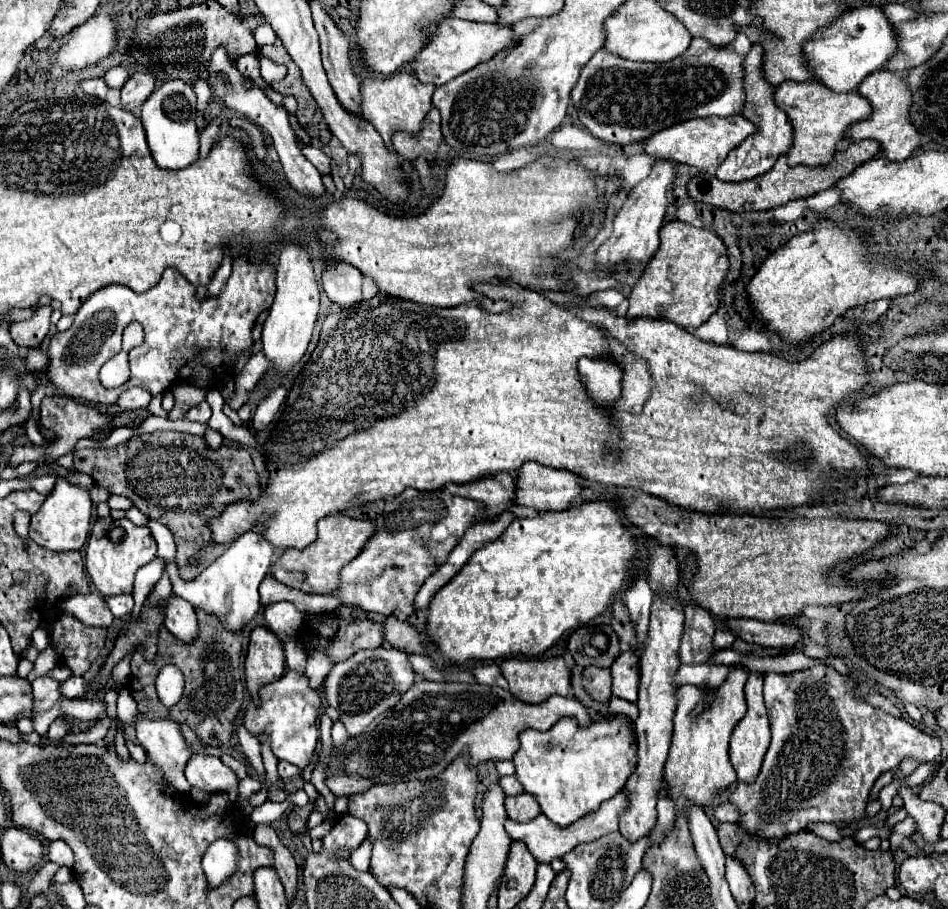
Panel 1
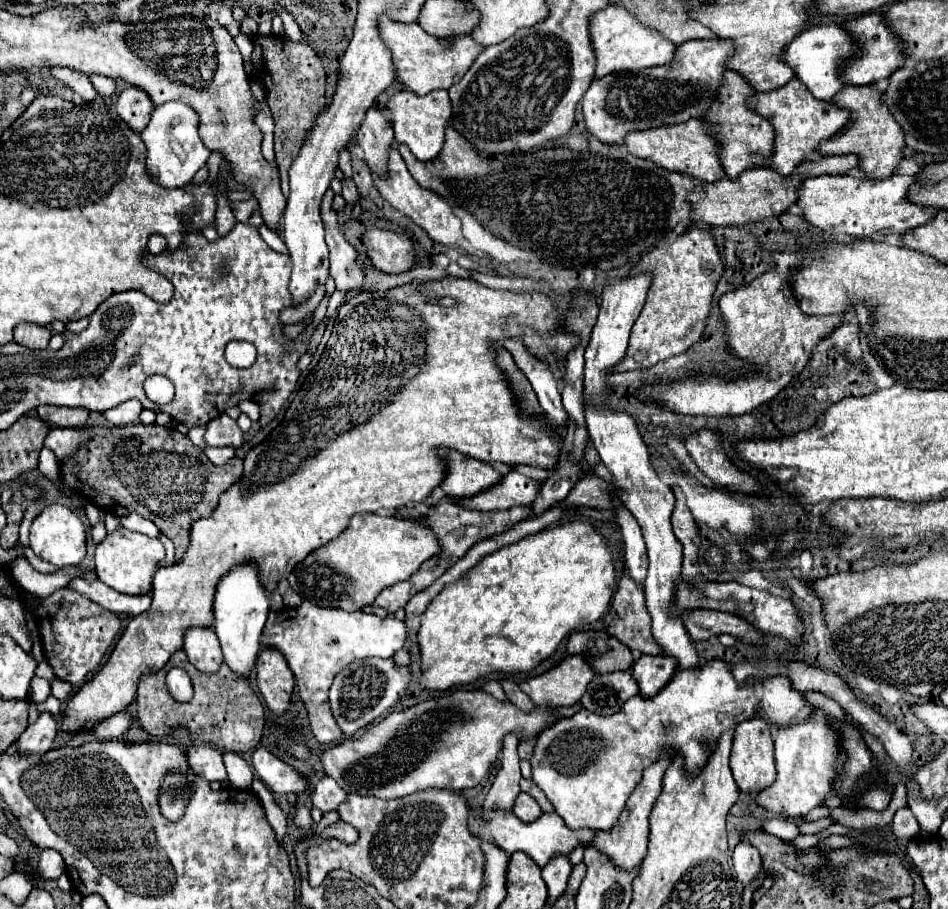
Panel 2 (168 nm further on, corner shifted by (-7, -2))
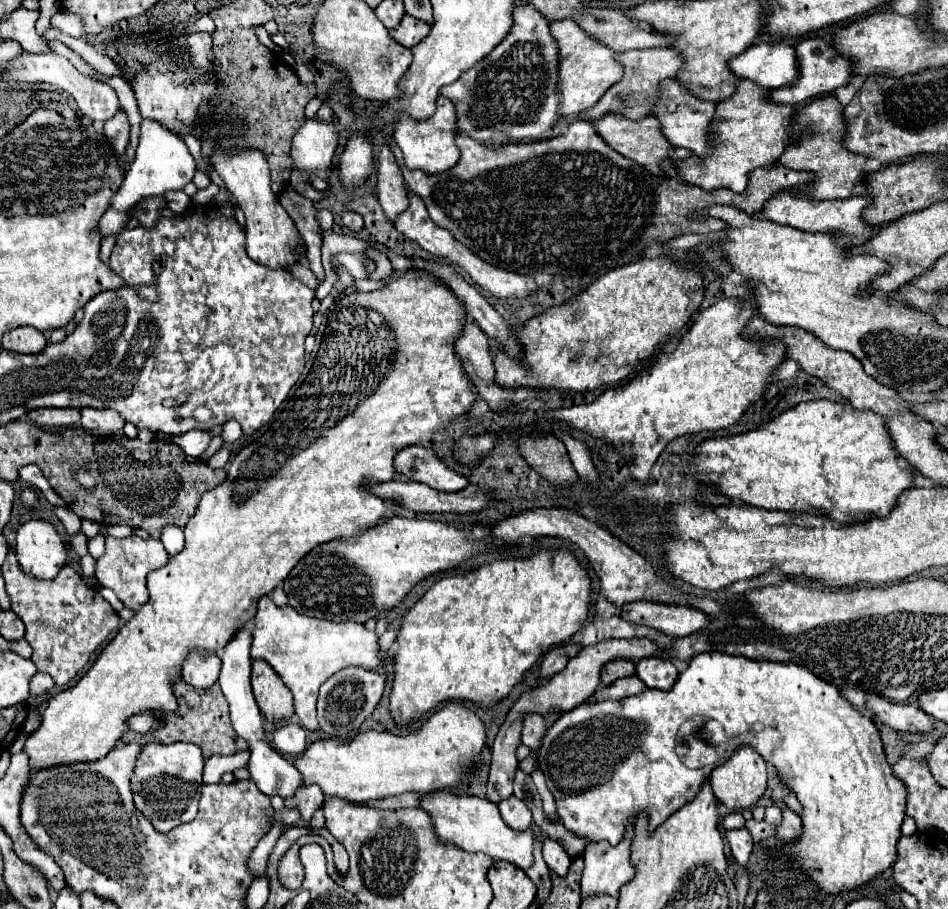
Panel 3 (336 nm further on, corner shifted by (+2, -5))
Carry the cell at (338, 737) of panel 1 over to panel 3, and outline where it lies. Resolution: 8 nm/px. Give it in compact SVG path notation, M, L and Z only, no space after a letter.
M268 596L260 598L258 612L252 628L252 658L266 660L294 696L294 712L300 718L300 726L306 730L320 730L316 720L318 688L344 666L378 668L386 656L378 646L376 632L364 628L358 622L330 622L304 616L292 606L276 606Z

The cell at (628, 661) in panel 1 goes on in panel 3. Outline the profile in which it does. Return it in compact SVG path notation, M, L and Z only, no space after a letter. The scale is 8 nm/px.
M642 658L636 664L636 676L648 686L656 690L670 690L678 678L676 666L668 658Z

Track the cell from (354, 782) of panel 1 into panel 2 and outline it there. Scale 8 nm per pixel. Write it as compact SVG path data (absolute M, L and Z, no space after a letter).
M323 777L317 785L315 785L315 791L313 791L313 807L317 807L319 811L335 811L337 809L337 803L345 801L347 793L335 783L335 779L331 777Z

